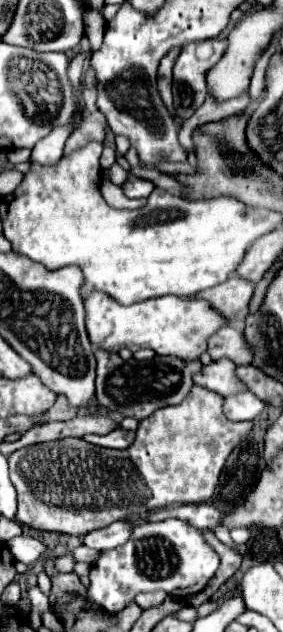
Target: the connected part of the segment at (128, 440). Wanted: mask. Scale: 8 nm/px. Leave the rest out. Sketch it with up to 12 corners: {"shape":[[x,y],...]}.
{"shape":[[116,428],[106,436],[86,436],[90,444],[124,450],[134,432]]}

